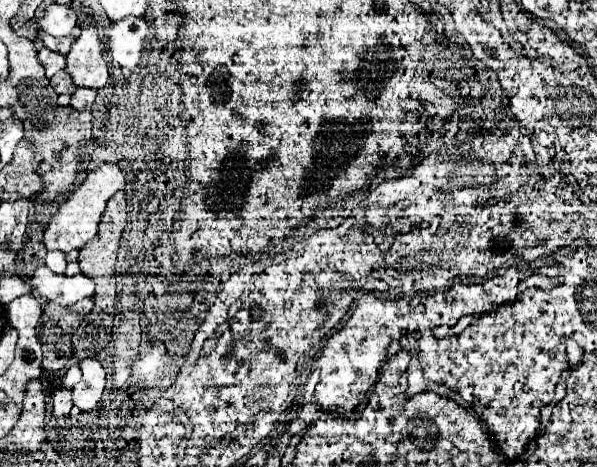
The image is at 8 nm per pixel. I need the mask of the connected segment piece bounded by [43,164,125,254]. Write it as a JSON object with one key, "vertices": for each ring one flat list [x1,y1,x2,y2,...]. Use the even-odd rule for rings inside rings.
{"vertices":[[103,164,97,170,87,172,85,182,77,190,73,190,61,204,59,212,51,216,45,228,45,236,43,236,47,250,61,250,69,254,71,250,81,250,89,240,93,240,95,234,99,232,99,222,107,208,109,198,121,188,125,188,125,176,115,164]]}

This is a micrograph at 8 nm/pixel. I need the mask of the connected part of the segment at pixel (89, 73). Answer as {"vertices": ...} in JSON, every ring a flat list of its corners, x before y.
{"vertices":[[87,28,71,46,65,68,77,86,99,90,109,80,109,66,103,58,103,42,95,36,93,28]]}

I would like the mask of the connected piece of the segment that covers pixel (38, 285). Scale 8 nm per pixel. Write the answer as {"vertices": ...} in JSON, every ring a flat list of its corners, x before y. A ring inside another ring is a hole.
{"vertices":[[47,266,35,270,35,274,29,278,29,288,29,292,37,294,37,298,57,302,61,306,71,306,81,298,95,294,95,284,85,274,63,276,51,272]]}

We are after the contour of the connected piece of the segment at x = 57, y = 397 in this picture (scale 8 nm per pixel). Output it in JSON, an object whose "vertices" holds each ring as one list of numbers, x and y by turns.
{"vertices":[[60,387,54,392,53,415,56,419,65,418,71,411,70,388]]}

